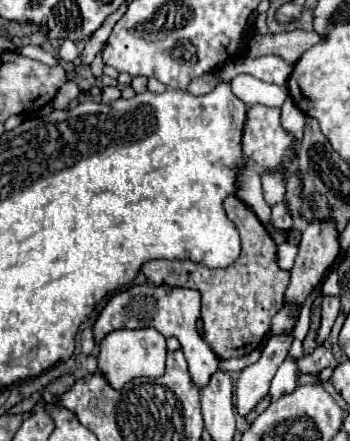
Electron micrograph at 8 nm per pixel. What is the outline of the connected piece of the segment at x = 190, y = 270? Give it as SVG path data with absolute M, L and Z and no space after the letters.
M229 195L223 201L223 209L227 213L227 217L235 223L239 235L241 235L241 255L239 259L225 267L225 269L209 269L201 263L193 263L189 259L179 261L179 259L153 259L147 261L143 265L143 273L145 277L159 285L159 283L167 283L167 285L179 285L179 287L191 287L191 289L199 289L201 291L201 319L205 323L205 341L211 345L211 349L215 351L215 355L219 359L233 359L233 357L243 357L255 349L259 349L261 341L265 339L265 335L271 329L271 319L273 315L283 307L283 297L285 297L285 289L289 285L289 271L281 271L275 263L275 249L277 245L273 245L271 235L267 233L267 229L261 225L261 221L253 215L253 211L249 211L249 207L245 207L235 195Z

